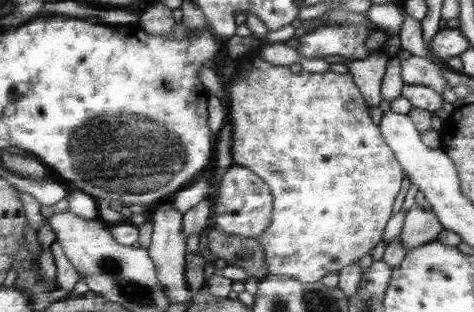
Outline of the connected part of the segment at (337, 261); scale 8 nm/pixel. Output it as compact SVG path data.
M255 54L245 55L236 59L237 70L233 79L225 84L225 89L229 93L231 107L229 108L228 120L233 124L232 130L232 156L235 165L248 167L260 179L271 188L274 196L274 214L272 214L271 226L265 234L257 239L258 244L266 253L266 268L268 275L278 275L295 278L300 282L321 281L329 272L340 272L346 269L351 262L360 260L366 253L372 251L383 239L386 222L390 220L392 204L398 196L400 182L404 178L402 166L398 166L399 160L394 158L394 151L386 144L385 138L380 136L378 126L370 118L370 108L362 100L353 76L348 73L336 73L333 71L322 74L302 71L294 74L289 68L284 66L274 66L262 60Z

